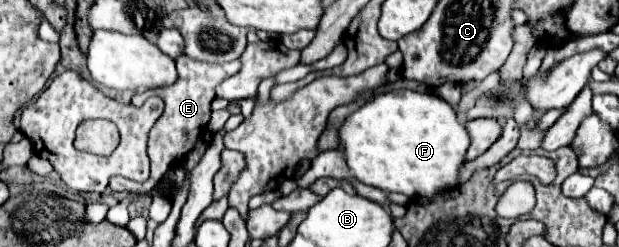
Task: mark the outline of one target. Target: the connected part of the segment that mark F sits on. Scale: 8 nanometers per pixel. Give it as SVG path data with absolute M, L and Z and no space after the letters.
M394 90L378 94L372 102L364 104L340 126L340 144L346 150L346 164L352 170L354 178L362 184L380 188L384 192L400 192L404 196L430 198L442 190L454 188L458 184L460 168L466 162L466 150L470 146L470 136L464 124L458 122L454 108L434 96L420 94L412 90Z

